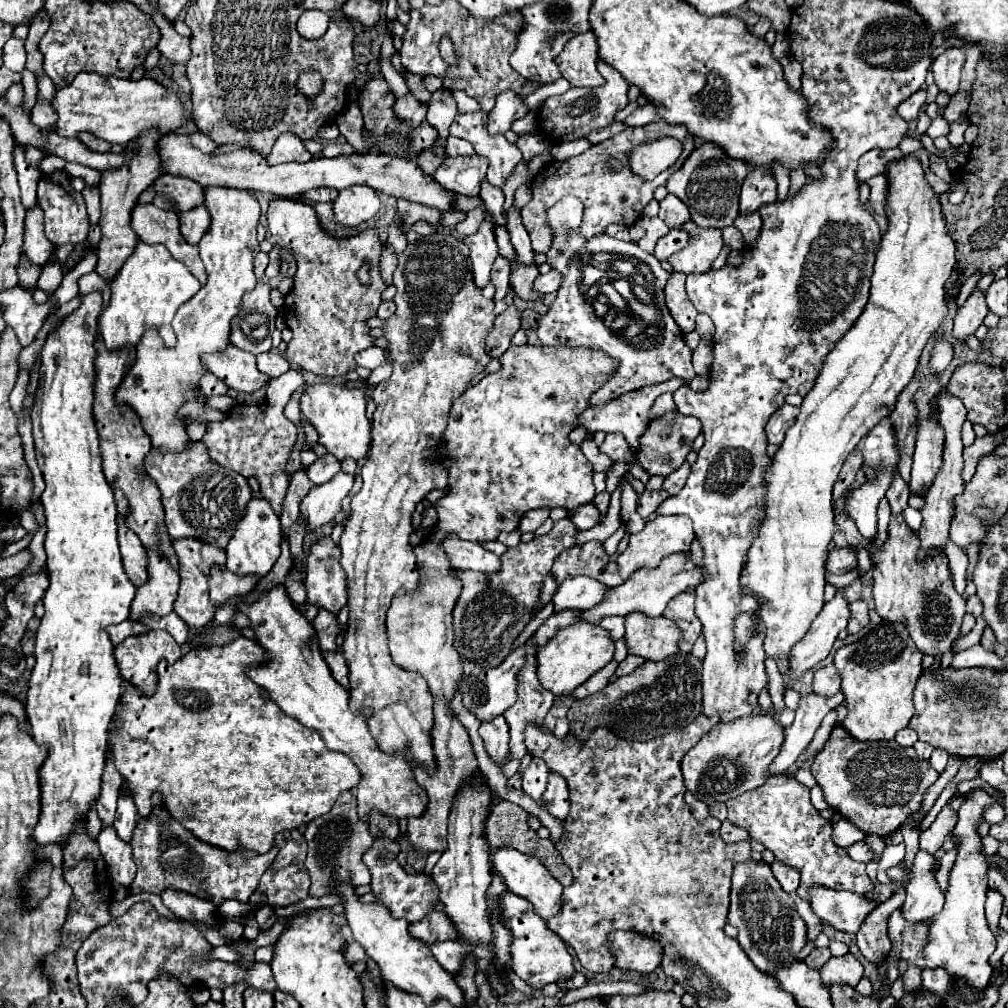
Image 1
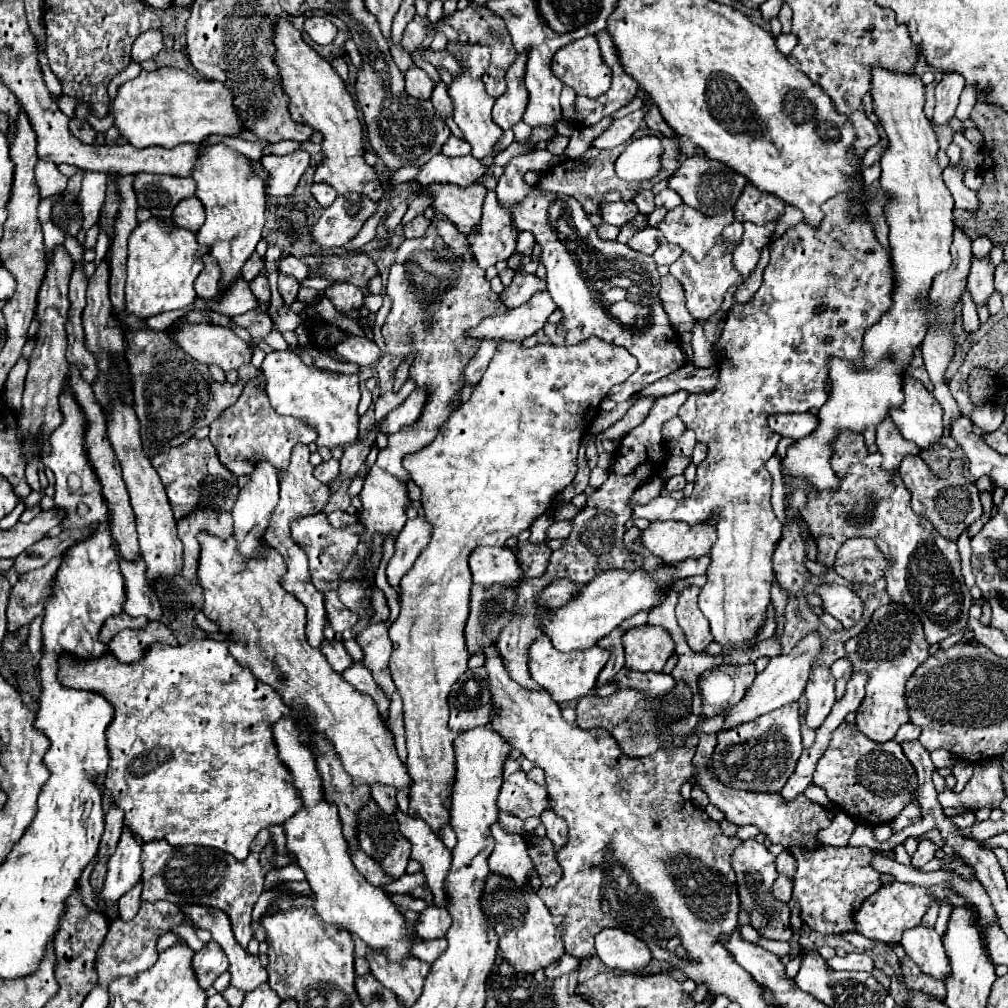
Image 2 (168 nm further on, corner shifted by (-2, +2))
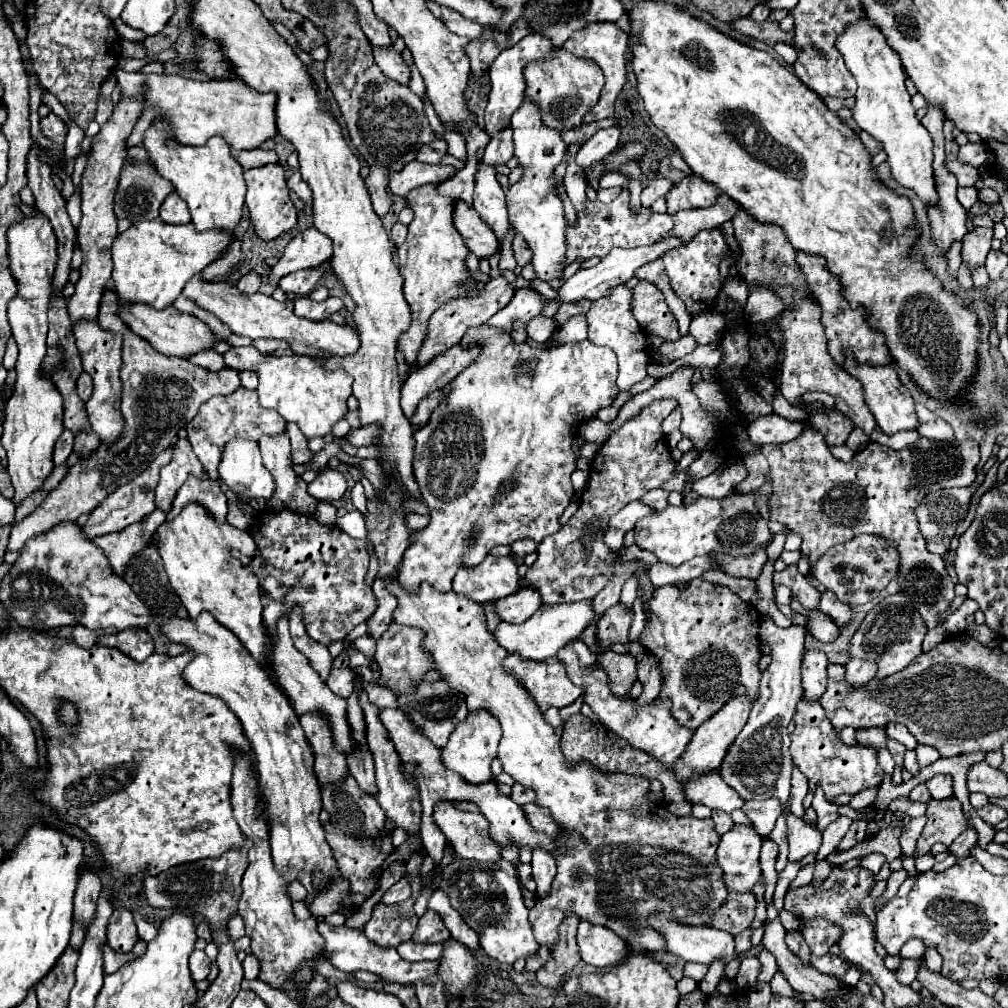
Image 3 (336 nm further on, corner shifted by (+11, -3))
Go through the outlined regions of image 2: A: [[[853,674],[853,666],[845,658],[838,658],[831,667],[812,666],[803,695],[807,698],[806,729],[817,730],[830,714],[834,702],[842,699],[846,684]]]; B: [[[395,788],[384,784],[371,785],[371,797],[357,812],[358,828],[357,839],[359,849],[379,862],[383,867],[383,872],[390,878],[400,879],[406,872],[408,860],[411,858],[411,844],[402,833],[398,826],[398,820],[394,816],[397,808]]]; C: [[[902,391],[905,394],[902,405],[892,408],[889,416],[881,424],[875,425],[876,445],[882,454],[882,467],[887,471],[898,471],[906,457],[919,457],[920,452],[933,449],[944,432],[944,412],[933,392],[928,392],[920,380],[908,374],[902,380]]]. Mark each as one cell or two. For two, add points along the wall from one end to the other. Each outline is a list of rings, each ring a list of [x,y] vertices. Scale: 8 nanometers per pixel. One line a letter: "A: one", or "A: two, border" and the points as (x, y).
A: two, border (830, 667), (834, 678), (834, 693), (837, 699)
B: two, border (371, 797), (383, 811), (393, 815)
C: two, border (888, 416), (893, 420), (898, 431), (920, 451)

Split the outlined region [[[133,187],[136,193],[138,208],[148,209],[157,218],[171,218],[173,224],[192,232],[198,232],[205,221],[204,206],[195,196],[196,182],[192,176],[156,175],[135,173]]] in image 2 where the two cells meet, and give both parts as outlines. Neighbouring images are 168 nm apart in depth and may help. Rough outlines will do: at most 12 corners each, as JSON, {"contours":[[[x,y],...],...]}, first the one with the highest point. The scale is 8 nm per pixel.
{"contours":[[[135,173],[138,208],[171,218],[192,176]],[[196,196],[174,207],[177,227],[198,232],[205,221],[204,206]]]}

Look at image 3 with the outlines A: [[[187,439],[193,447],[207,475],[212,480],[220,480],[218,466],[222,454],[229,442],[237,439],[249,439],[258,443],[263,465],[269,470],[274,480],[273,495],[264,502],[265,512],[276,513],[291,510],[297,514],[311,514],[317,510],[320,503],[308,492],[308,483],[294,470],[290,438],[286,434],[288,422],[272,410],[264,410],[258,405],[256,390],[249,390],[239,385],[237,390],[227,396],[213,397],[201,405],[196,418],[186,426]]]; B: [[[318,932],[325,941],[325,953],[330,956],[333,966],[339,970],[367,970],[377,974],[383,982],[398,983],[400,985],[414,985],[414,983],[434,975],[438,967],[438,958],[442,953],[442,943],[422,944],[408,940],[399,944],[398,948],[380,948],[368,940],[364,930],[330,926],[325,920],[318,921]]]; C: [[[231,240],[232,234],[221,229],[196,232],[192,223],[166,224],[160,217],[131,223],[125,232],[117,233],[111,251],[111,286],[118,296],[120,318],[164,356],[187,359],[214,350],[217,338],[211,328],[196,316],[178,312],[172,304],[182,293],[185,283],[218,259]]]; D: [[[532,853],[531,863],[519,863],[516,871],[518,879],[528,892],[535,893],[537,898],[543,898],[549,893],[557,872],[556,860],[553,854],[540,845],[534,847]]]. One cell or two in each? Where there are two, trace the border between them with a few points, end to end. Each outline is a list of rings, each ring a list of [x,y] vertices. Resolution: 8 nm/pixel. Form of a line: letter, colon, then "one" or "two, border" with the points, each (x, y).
A: two, border (285, 433), (281, 433), (278, 436), (262, 436), (258, 443)
B: two, border (397, 949), (396, 952), (401, 957), (410, 961), (437, 960)
C: two, border (171, 306), (156, 309), (146, 304), (133, 304), (130, 307), (121, 308)
D: two, border (530, 863), (531, 875), (535, 882), (535, 893)

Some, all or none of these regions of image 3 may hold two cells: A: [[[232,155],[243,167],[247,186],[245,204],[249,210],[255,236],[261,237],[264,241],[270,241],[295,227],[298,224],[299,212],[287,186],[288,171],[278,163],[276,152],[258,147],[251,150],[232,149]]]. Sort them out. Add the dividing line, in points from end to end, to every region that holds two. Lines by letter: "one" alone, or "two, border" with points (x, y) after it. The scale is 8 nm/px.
A: two, border (277, 163), (264, 163), (244, 171)

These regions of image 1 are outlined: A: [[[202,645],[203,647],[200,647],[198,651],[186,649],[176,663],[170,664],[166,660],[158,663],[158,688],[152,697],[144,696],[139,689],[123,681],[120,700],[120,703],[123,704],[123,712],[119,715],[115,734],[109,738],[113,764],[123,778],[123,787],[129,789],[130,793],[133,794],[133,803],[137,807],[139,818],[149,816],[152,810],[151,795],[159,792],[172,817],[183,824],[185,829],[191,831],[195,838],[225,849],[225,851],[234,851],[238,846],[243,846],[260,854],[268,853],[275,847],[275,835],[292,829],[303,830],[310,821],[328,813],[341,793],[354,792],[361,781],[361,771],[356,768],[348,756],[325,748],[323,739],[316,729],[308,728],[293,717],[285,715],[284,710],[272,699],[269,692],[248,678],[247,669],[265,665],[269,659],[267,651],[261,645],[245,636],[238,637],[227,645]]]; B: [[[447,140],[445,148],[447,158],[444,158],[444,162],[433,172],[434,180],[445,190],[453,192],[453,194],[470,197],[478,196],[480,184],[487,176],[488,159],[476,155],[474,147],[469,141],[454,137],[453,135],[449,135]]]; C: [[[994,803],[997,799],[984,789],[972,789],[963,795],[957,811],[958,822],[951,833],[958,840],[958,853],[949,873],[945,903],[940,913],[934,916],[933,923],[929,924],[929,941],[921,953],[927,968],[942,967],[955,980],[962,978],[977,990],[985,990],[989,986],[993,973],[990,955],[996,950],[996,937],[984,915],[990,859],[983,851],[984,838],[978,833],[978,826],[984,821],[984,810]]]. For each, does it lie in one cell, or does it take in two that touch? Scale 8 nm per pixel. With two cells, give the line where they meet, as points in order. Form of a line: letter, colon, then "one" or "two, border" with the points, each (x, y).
A: one
B: two, border (475, 154), (461, 155), (447, 157)
C: one

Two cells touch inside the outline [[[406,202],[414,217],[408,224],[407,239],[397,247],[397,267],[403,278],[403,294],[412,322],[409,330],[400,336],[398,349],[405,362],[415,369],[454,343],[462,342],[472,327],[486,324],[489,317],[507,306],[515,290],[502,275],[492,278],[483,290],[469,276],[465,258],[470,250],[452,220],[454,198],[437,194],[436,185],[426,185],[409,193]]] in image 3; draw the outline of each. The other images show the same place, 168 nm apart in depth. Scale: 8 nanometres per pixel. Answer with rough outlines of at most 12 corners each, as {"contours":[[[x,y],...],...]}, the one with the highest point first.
{"contours":[[[436,185],[409,193],[397,247],[412,322],[398,349],[415,369],[432,314],[477,293]],[[502,275],[435,310],[418,367],[462,342],[515,294]]]}

